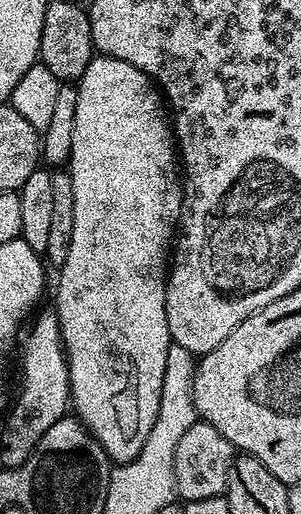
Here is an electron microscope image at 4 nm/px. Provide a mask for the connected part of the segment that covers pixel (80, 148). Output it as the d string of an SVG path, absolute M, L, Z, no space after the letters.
M95 55L88 63L77 88L77 123L73 123L73 151L69 162L69 172L73 179L73 235L69 243L69 256L58 270L59 286L55 289L53 311L59 316L63 350L67 353L71 388L70 408L74 416L78 417L97 439L97 443L101 443L112 462L122 463L131 461L139 454L141 447L145 447L145 439L149 439L149 431L153 431L153 423L161 407L165 355L169 355L169 347L173 343L169 335L169 319L165 319L165 291L169 254L177 237L177 226L183 216L183 183L181 169L177 164L177 142L169 124L169 113L160 90L153 87L153 82L147 74L133 67L133 63L128 61Z

